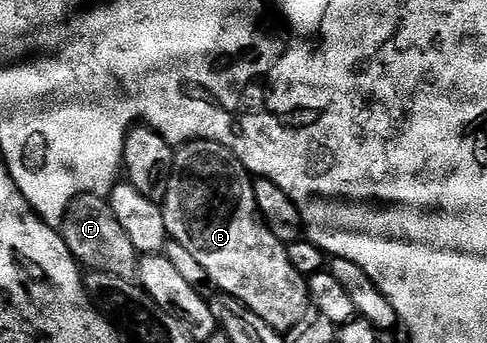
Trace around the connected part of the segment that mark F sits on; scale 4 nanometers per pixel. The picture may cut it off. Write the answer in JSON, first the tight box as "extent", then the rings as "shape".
{"extent":[59,195,139,277],"shape":[[[81,195],[69,207],[59,230],[73,256],[86,268],[100,268],[113,275],[126,277],[132,276],[138,270],[139,252],[135,245],[131,245],[131,237],[127,237],[123,225],[119,225],[119,217],[115,217],[108,198],[100,195]]]}

